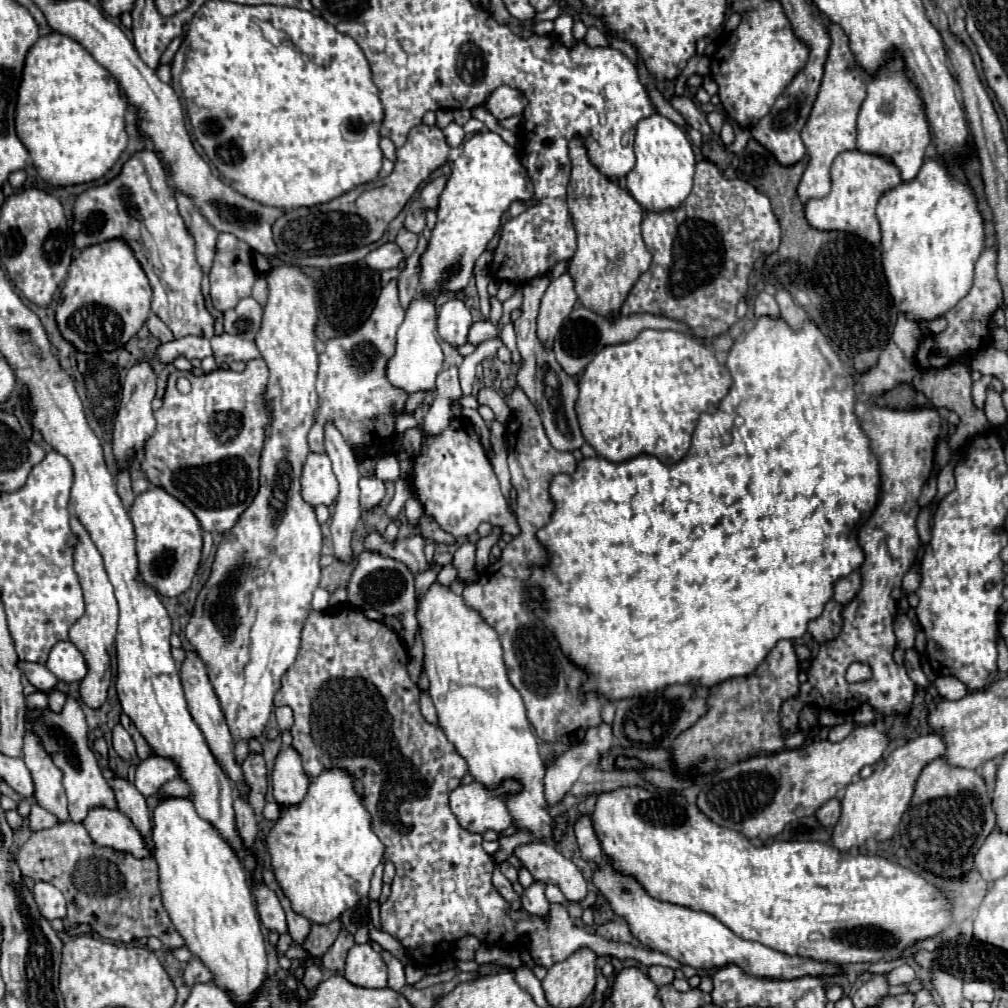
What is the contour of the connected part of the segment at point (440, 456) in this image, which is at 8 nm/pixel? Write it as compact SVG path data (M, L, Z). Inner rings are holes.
M453 418L449 428L437 438L425 436L423 450L415 458L415 480L411 478L411 486L413 484L425 512L455 538L475 534L481 522L491 522L509 536L517 536L521 532L517 518L499 488L493 466L473 430L471 420L467 418Z

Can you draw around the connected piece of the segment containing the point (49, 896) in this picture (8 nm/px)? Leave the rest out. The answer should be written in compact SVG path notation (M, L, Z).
M37 882L35 888L33 888L33 896L35 896L35 902L37 902L41 914L47 920L65 918L65 914L67 914L67 902L65 902L63 894L53 884Z

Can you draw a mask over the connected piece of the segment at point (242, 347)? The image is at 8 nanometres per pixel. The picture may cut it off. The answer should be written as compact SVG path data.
M231 334L213 336L211 348L213 348L217 362L231 362L231 360L249 362L253 358L261 358L257 344L253 340L245 340L241 336L231 336Z

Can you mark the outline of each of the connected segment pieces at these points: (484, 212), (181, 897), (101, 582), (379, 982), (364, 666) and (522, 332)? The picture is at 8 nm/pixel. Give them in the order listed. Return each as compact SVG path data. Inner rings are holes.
M477 132L463 142L463 156L453 162L449 182L437 208L437 224L431 232L429 246L421 256L423 292L437 298L441 292L463 290L473 274L475 260L485 252L487 242L495 236L501 216L511 202L531 200L533 182L513 146L495 132Z
M165 796L153 810L153 858L159 864L159 888L163 906L177 932L185 938L185 946L213 972L213 982L227 990L235 1004L249 1002L267 978L267 956L265 944L253 906L251 888L247 884L245 868L233 850L233 846L195 812L191 798Z
M71 516L71 530L77 536L73 560L75 560L75 572L79 576L79 584L81 584L83 598L85 598L85 612L69 630L69 640L83 652L87 666L89 666L87 676L81 680L81 698L89 708L99 708L107 698L107 688L111 682L109 650L113 648L115 634L117 634L117 600L113 596L113 586L103 568L101 554L91 542L85 526L75 516Z
M355 944L347 954L347 968L343 974L351 984L361 988L385 988L387 966L381 954L371 944Z
M345 606L309 612L301 632L297 660L281 678L281 690L275 694L275 706L287 704L293 708L293 748L301 754L307 776L317 776L321 770L331 766L347 768L355 776L357 792L363 796L365 806L373 816L373 830L385 844L385 858L397 868L391 896L381 906L381 930L399 938L399 942L417 958L439 958L441 950L467 934L477 936L489 946L511 944L513 936L529 934L531 958L535 964L545 968L565 960L577 948L585 946L587 940L601 940L601 956L619 960L633 958L643 966L661 964L673 970L683 968L679 960L663 952L615 942L575 926L561 904L549 906L549 920L533 916L523 908L511 908L491 882L495 862L493 856L483 850L481 834L461 828L449 808L449 794L453 788L461 786L461 778L467 774L467 762L457 754L439 726L425 722L419 712L419 694L417 684L411 682L407 674L407 650L401 644L401 638L383 622L369 620L361 610Z
M537 276L537 278L529 280L527 284L523 284L521 318L513 322L515 334L517 334L517 348L521 354L517 384L523 388L527 398L535 404L535 408L543 420L545 434L551 440L553 448L557 448L561 452L573 452L573 450L581 448L585 442L585 438L579 430L579 424L577 424L577 416L575 416L575 402L577 402L579 388L577 388L577 382L557 364L553 350L549 346L541 344L541 340L537 338L537 314L539 314L541 296L545 294L547 286L549 286L547 276Z

